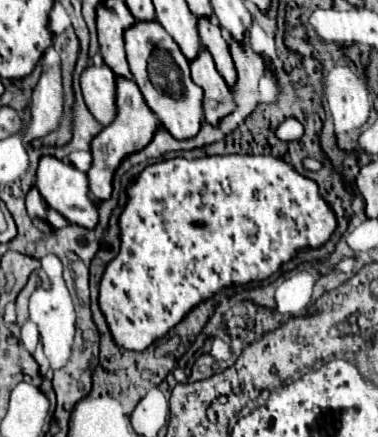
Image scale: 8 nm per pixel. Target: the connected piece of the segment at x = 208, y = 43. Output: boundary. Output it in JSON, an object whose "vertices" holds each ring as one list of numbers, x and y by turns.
{"vertices":[[198,20,198,30,200,30,202,46,212,54,220,76,224,78,228,88,234,88,234,84,236,84,236,68,234,68,228,44,220,34,220,26,214,26,210,20]]}

